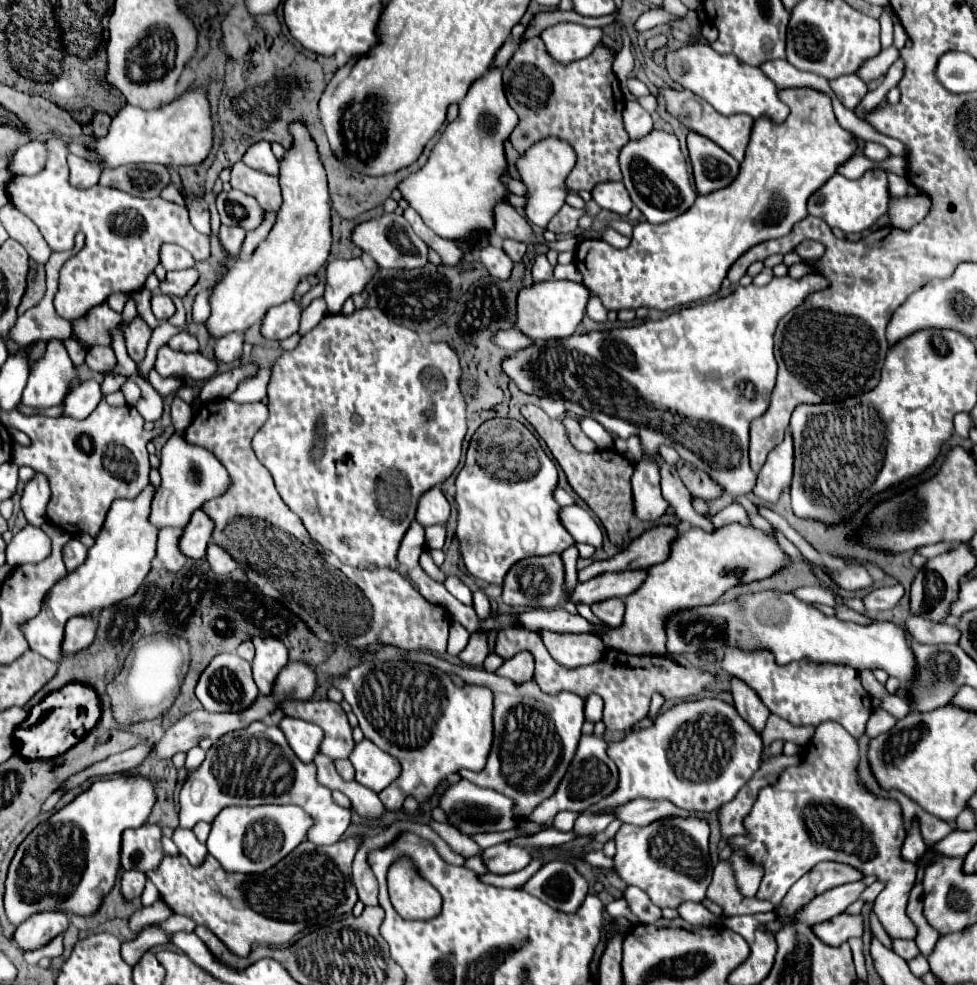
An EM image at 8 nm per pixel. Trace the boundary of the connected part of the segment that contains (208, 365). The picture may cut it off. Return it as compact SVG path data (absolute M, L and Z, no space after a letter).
M168 345L158 349L154 369L162 377L180 377L186 381L206 381L218 371L218 363L206 359L200 353L172 351Z

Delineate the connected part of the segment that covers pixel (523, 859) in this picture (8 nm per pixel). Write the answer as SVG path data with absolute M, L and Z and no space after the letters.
M494 845L488 849L482 849L480 853L488 873L496 873L496 875L506 875L506 873L514 873L524 869L532 857L528 849L522 847L512 847L512 845Z

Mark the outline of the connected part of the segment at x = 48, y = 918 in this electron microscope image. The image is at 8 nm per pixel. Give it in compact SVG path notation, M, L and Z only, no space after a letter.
M38 913L16 927L14 941L22 951L34 951L48 945L56 935L64 933L68 917L64 913Z

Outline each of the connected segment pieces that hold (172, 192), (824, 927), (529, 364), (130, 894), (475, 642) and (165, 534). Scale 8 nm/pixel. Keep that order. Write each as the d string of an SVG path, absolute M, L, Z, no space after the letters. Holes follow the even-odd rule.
M170 185L170 187L166 187L166 189L164 189L162 193L160 193L160 197L162 197L162 199L171 200L172 202L182 207L185 207L187 209L182 193L180 193L180 191L178 191L178 189L174 187L174 185Z
M836 915L832 921L822 921L812 925L814 935L828 945L842 945L850 937L862 935L862 917L860 915Z
M804 275L802 279L792 277L774 277L768 285L756 287L738 287L732 295L700 303L696 307L686 307L658 321L644 321L634 327L618 327L610 331L588 331L584 335L570 335L564 339L548 339L532 343L514 355L504 357L502 371L518 385L522 393L536 397L552 397L566 405L566 413L572 417L592 417L606 431L614 433L620 439L632 435L640 437L644 457L636 463L632 475L632 499L634 499L634 517L640 521L656 521L664 515L664 497L660 493L660 471L652 455L658 455L660 445L674 447L684 461L708 473L724 493L716 499L706 501L708 515L724 509L734 503L736 497L748 495L754 489L754 495L766 503L776 503L784 489L790 487L792 479L792 461L794 461L794 443L790 431L784 441L768 455L762 471L756 475L750 469L748 459L748 427L750 421L760 417L774 389L778 365L772 353L772 335L776 323L804 301L812 291L828 287L828 281L820 275ZM694 425L714 425L710 429L694 429Z
M124 871L122 873L122 893L124 897L128 899L134 899L134 897L140 897L142 891L144 891L144 883L146 883L146 875L142 871Z
M472 633L470 635L470 641L466 645L466 649L458 655L458 659L464 663L464 665L472 665L472 667L480 667L484 663L488 655L488 645L486 645L486 635L478 635L478 633Z
M162 529L158 533L158 547L156 547L156 559L168 569L170 573L176 573L182 569L186 557L178 551L178 539L182 535L182 529Z

